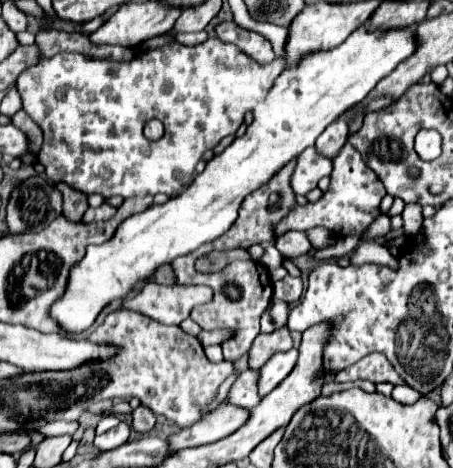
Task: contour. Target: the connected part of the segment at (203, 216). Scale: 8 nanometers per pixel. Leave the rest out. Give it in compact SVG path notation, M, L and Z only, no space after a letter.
M358 27L338 47L304 55L294 67L284 69L270 89L268 99L256 105L254 121L246 133L234 139L220 155L212 157L206 169L180 195L132 215L110 241L88 247L84 259L72 269L70 283L64 295L52 305L50 315L64 331L82 333L112 299L128 295L132 285L150 277L158 265L172 263L176 257L188 255L224 235L238 217L238 207L248 193L268 183L290 159L314 145L330 123L360 103L382 77L416 49L418 37L412 29L368 31L366 27Z

